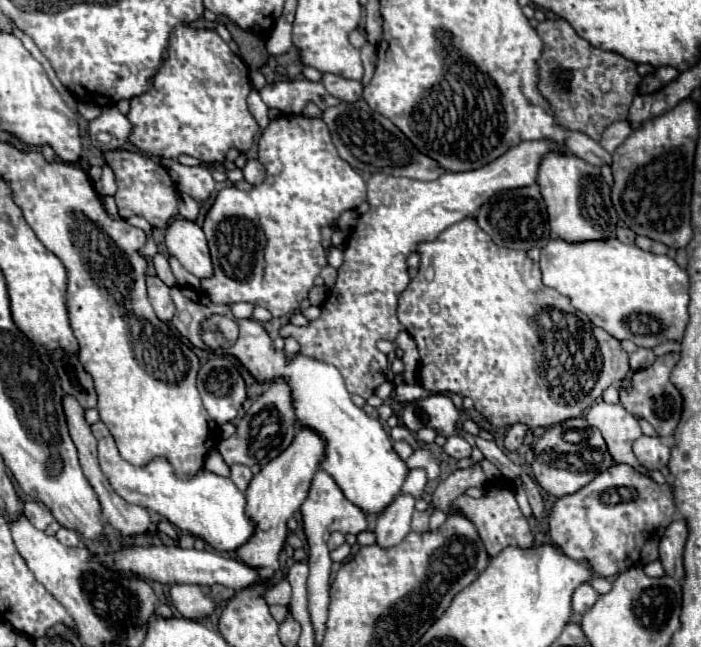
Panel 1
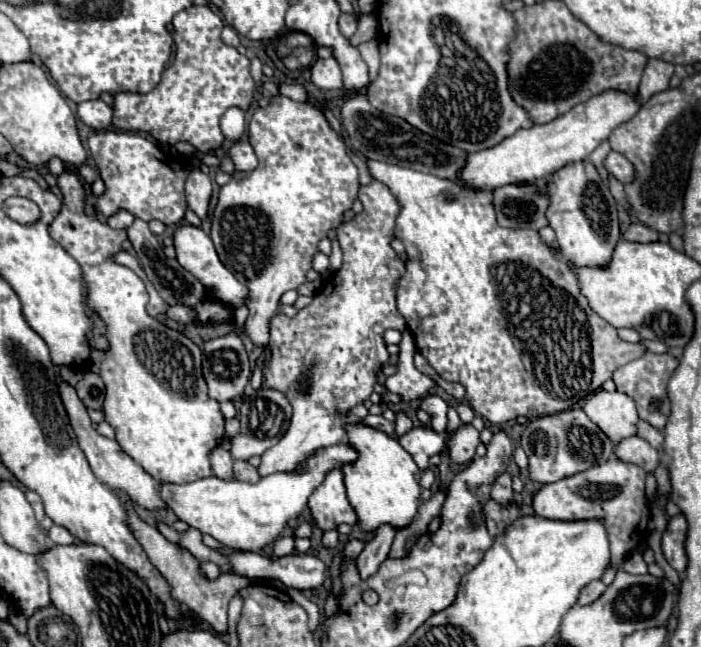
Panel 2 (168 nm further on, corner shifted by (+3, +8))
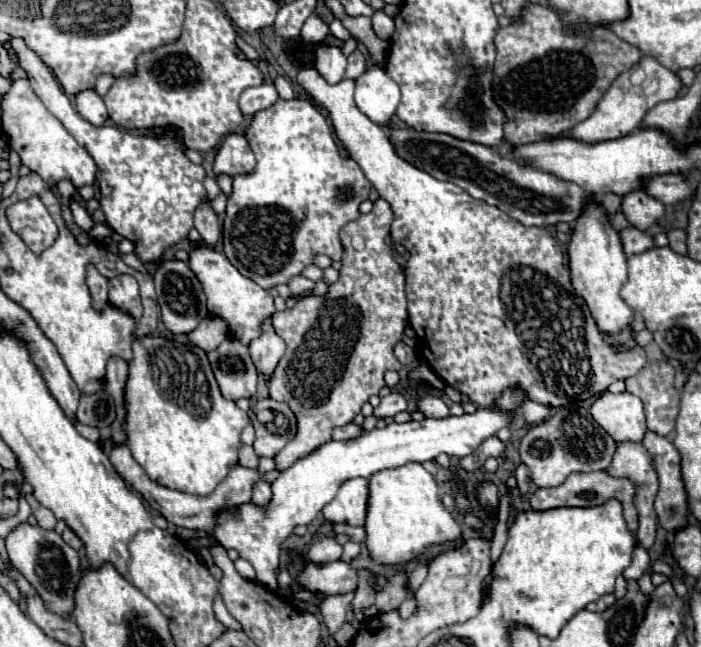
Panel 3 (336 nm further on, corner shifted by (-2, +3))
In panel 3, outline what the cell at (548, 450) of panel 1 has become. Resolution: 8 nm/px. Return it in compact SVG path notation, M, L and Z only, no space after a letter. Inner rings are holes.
M554 408L552 418L532 426L520 442L520 458L528 466L532 482L540 488L560 486L570 472L606 470L614 452L616 442L586 408Z

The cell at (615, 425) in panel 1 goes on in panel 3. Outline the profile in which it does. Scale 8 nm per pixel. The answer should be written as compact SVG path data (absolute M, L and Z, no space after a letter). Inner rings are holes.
M602 392L594 400L590 414L616 442L640 442L644 438L646 418L642 400L630 392Z

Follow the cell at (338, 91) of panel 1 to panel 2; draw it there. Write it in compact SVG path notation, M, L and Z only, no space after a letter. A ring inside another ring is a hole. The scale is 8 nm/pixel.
M333 57L329 59L319 59L315 61L315 65L311 67L311 81L319 87L319 89L343 89L343 79L341 79L341 69L337 65L337 61Z

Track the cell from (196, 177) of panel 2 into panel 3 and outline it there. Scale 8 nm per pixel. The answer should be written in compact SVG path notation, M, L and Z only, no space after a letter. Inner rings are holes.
M210 202L200 204L200 208L194 214L194 228L200 232L202 242L206 246L216 246L220 238L220 226L218 226L218 216L210 208Z

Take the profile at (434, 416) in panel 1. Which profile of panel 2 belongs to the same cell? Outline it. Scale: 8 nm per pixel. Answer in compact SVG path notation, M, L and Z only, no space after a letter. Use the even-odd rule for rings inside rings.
M427 395L421 399L421 409L429 413L431 427L435 431L443 431L447 427L447 409L449 405L439 395Z

